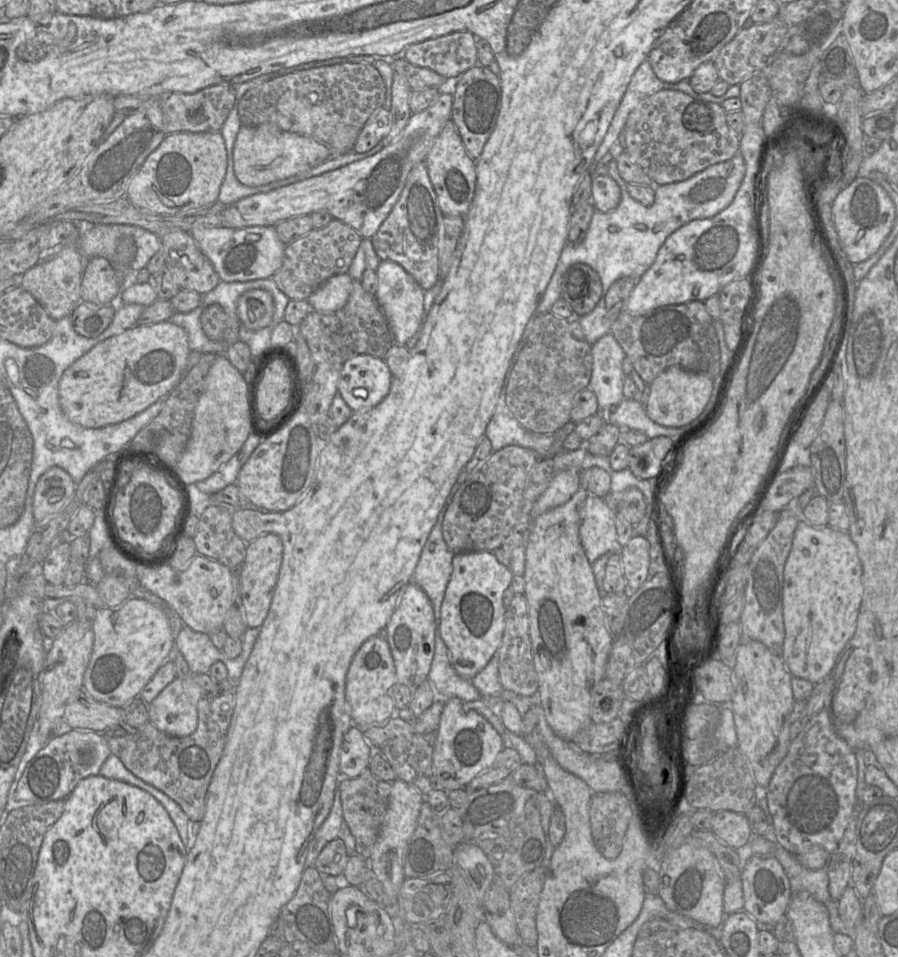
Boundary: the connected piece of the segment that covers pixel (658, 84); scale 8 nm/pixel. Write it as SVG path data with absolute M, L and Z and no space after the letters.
M646 58L637 68L627 86L608 131L594 156L597 161L600 161L611 149L614 149L616 142L620 142L620 135L628 116L639 102L662 89L679 90L694 98L718 104L722 104L729 98L739 97L741 92L740 84L731 85L722 96L714 96L711 92L695 92L690 85L690 79L683 79L674 83L665 82L656 76Z

